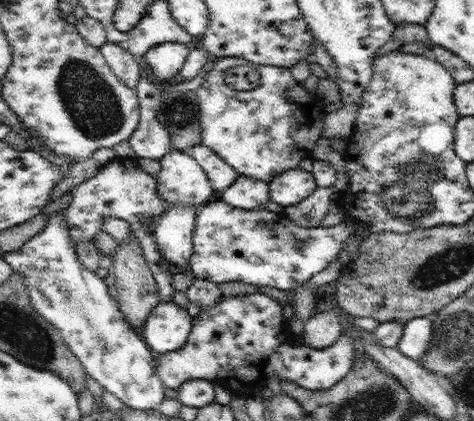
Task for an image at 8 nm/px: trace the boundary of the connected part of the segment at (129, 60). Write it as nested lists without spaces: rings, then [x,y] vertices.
[[[109,41],[105,42],[100,47],[100,50],[109,64],[111,71],[124,84],[127,84],[127,87],[137,87],[140,74],[142,73],[137,58],[132,53],[129,53],[129,51],[124,50],[120,45]]]

